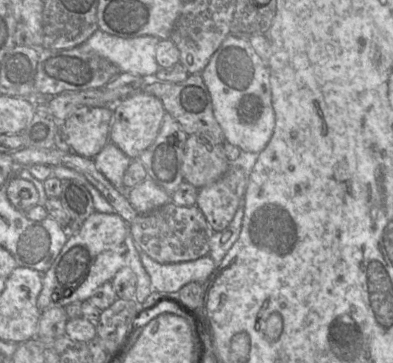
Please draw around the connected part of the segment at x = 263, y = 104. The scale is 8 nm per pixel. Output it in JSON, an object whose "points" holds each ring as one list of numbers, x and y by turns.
{"points":[[228,34,200,74,210,93,213,114,225,140,242,151,261,152,275,127,268,63,257,55,249,40]]}

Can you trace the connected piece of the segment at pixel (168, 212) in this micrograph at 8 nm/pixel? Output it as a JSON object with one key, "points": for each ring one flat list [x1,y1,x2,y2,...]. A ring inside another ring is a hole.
{"points":[[171,200,152,212,137,215,129,226,139,251,159,263,191,261,208,255,214,233,197,205,178,206]]}

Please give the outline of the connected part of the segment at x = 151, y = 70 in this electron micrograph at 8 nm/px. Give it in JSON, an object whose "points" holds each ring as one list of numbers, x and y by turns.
{"points":[[98,29,80,46,107,59,121,72,154,79,160,68,156,62,159,41,155,36,124,38]]}

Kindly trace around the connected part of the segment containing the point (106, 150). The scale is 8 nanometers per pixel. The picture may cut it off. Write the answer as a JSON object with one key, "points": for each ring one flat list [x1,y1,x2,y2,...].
{"points":[[109,141,93,160,96,168,117,190,126,191,123,185,123,177,132,161,131,158]]}

